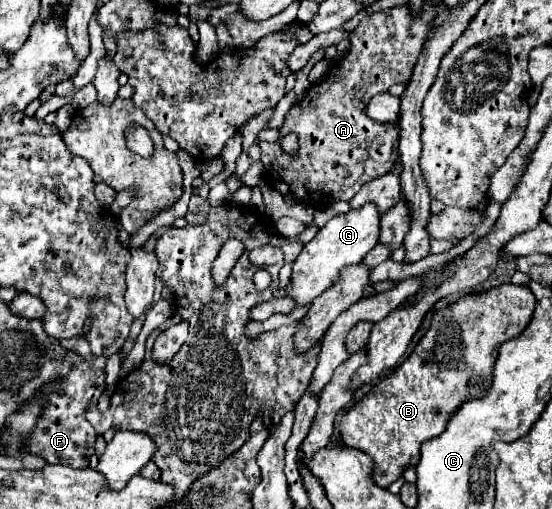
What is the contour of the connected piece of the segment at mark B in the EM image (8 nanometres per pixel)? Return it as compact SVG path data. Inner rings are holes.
M506 283L500 287L492 287L490 291L470 293L460 297L456 303L450 303L448 307L432 315L430 329L418 341L410 357L402 365L398 365L388 377L378 381L372 387L372 391L342 417L340 435L344 445L358 447L360 451L372 457L374 481L380 487L388 487L398 477L402 477L402 473L408 467L416 467L420 445L444 433L448 417L452 417L466 401L472 401L488 393L492 385L492 369L498 359L500 345L512 337L518 337L528 327L534 309L536 309L536 297L532 295L532 291L526 285L514 285L514 283Z

